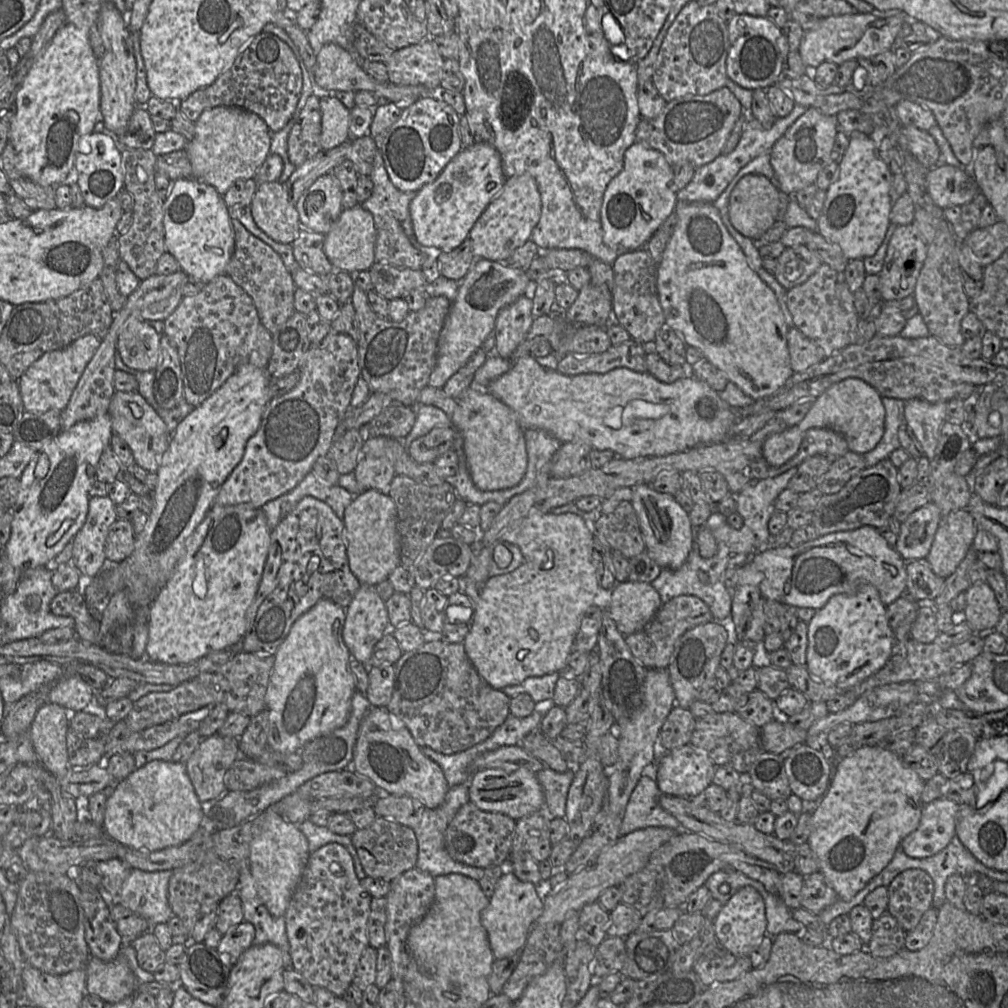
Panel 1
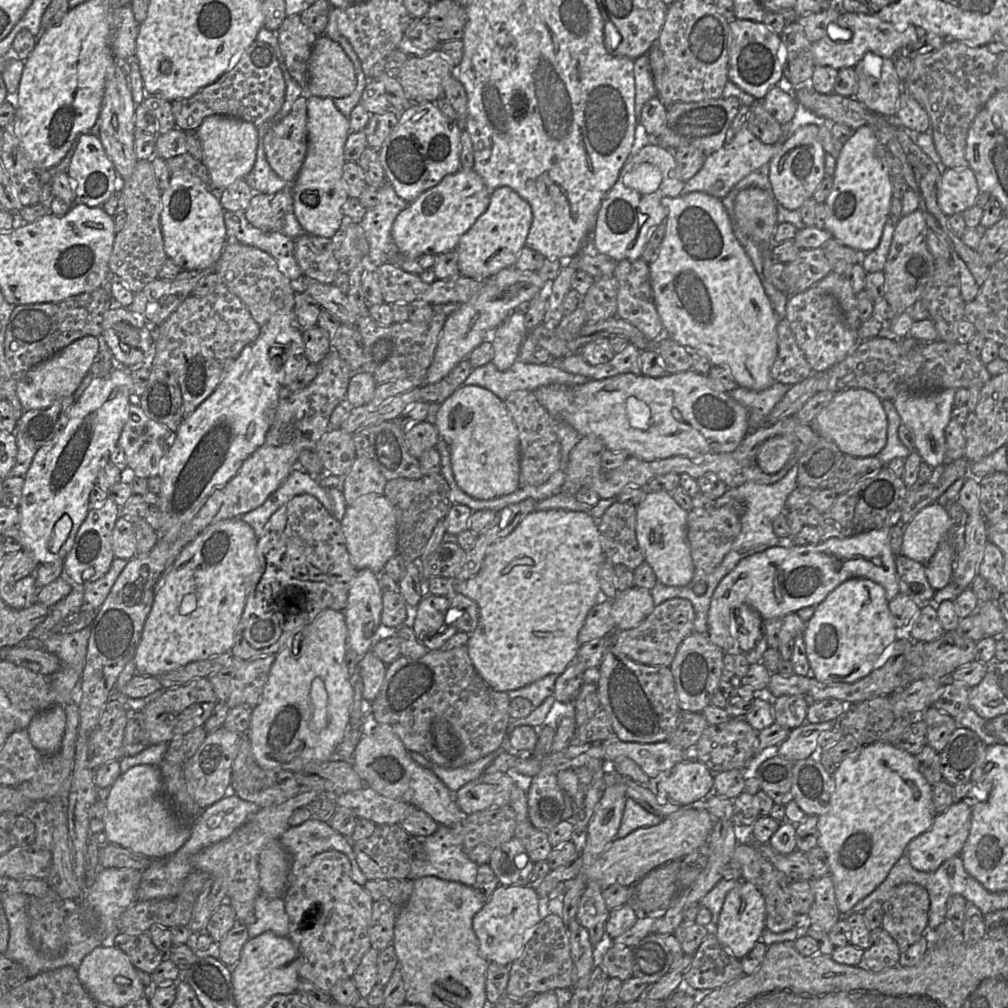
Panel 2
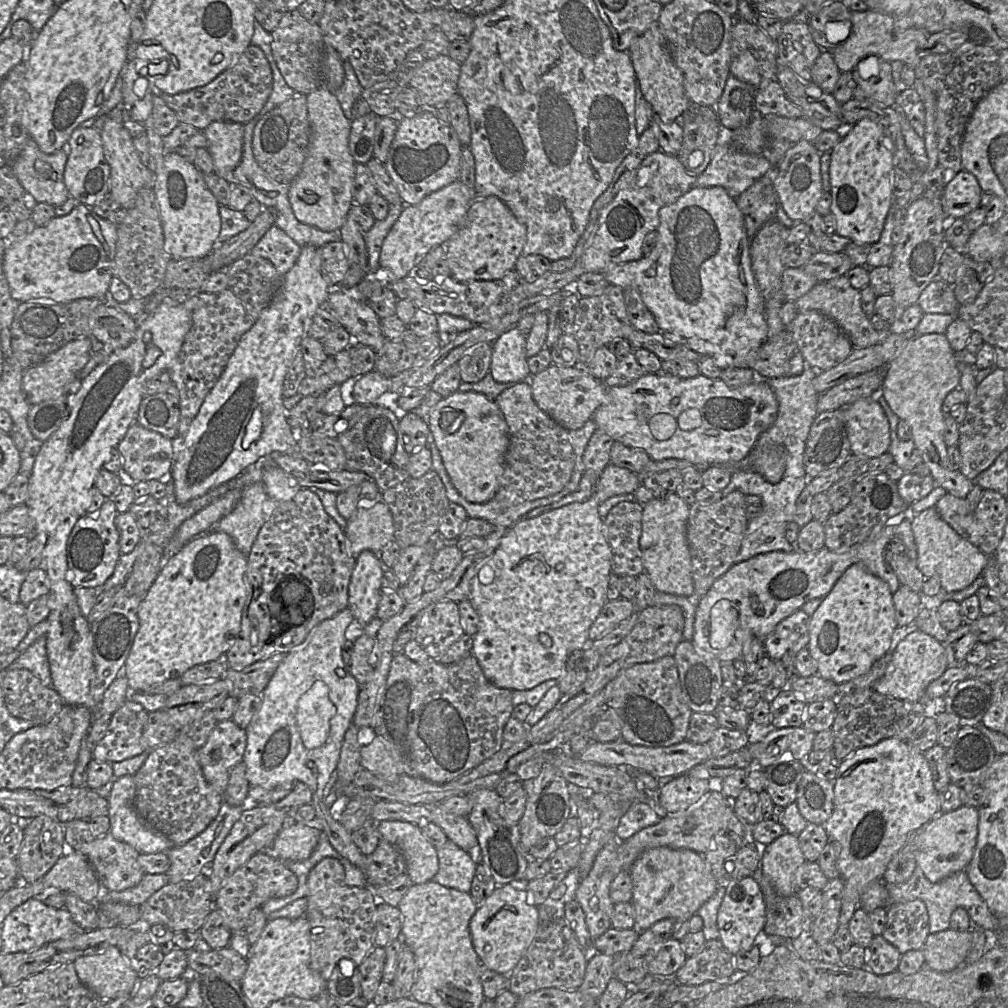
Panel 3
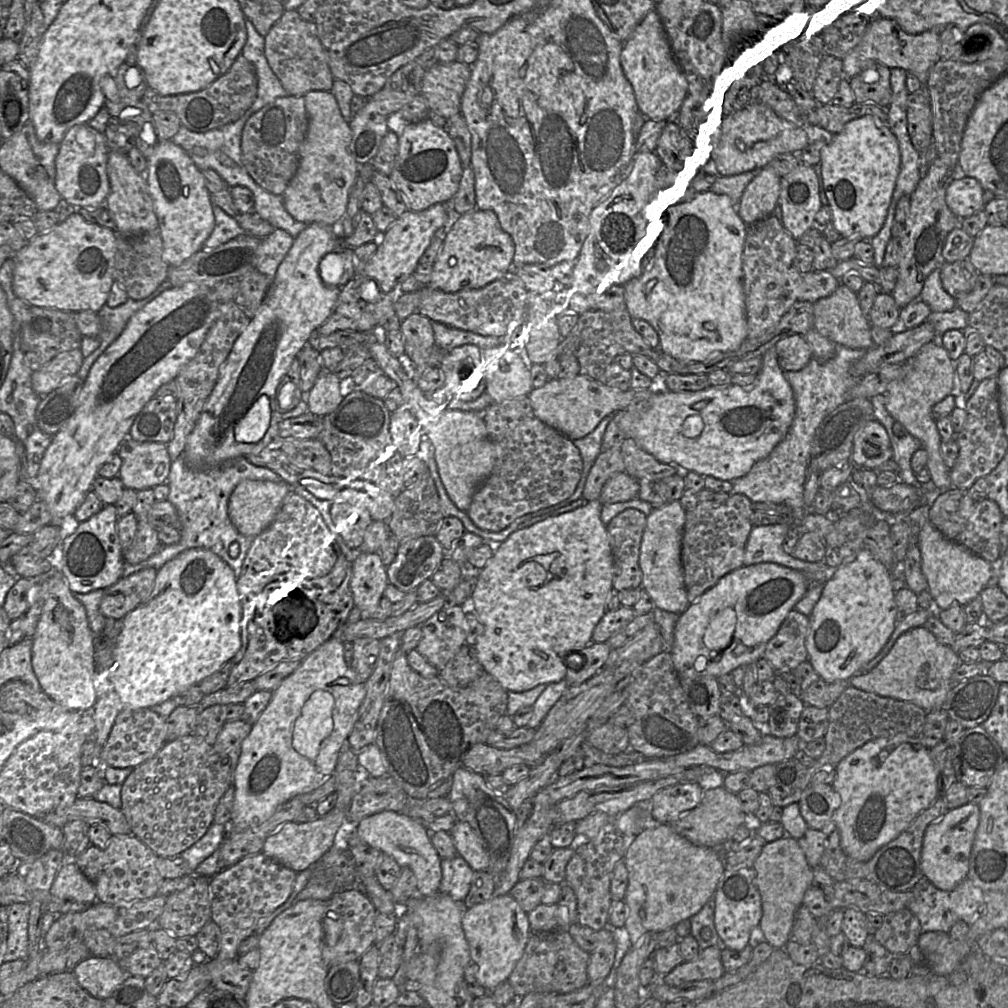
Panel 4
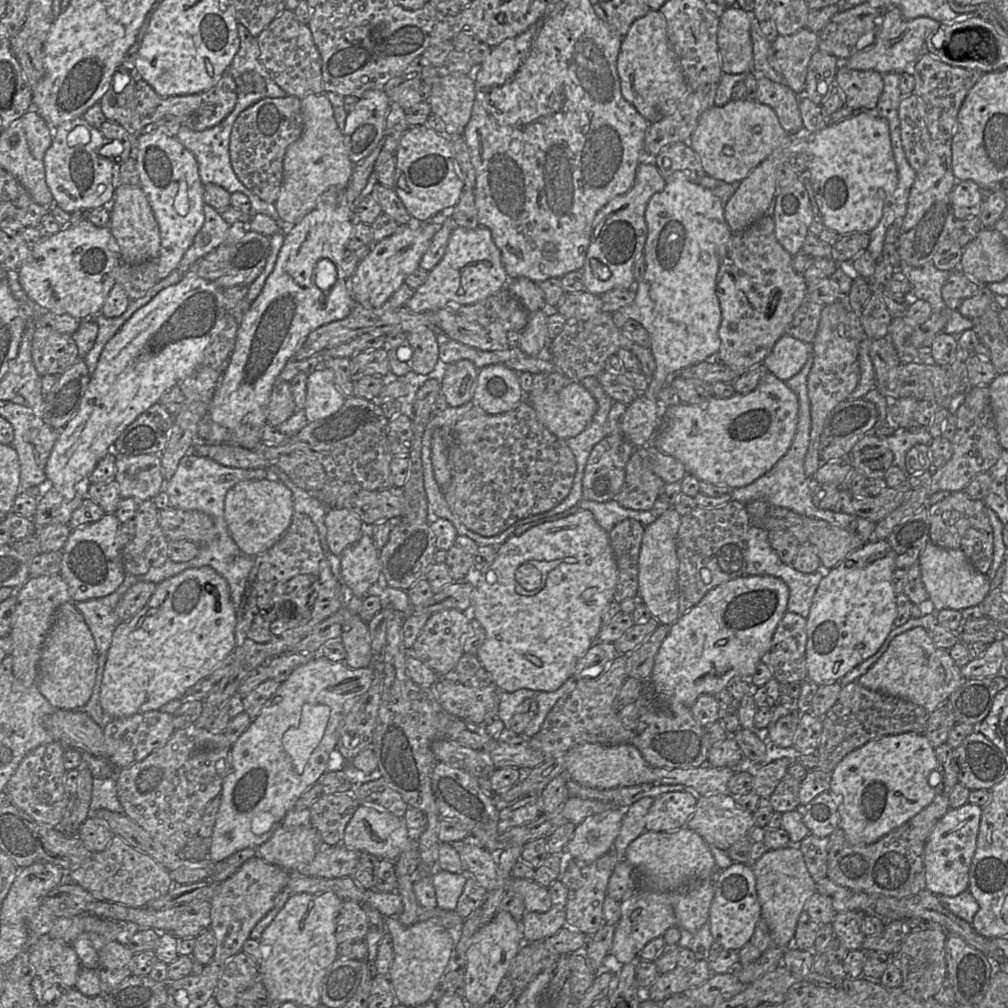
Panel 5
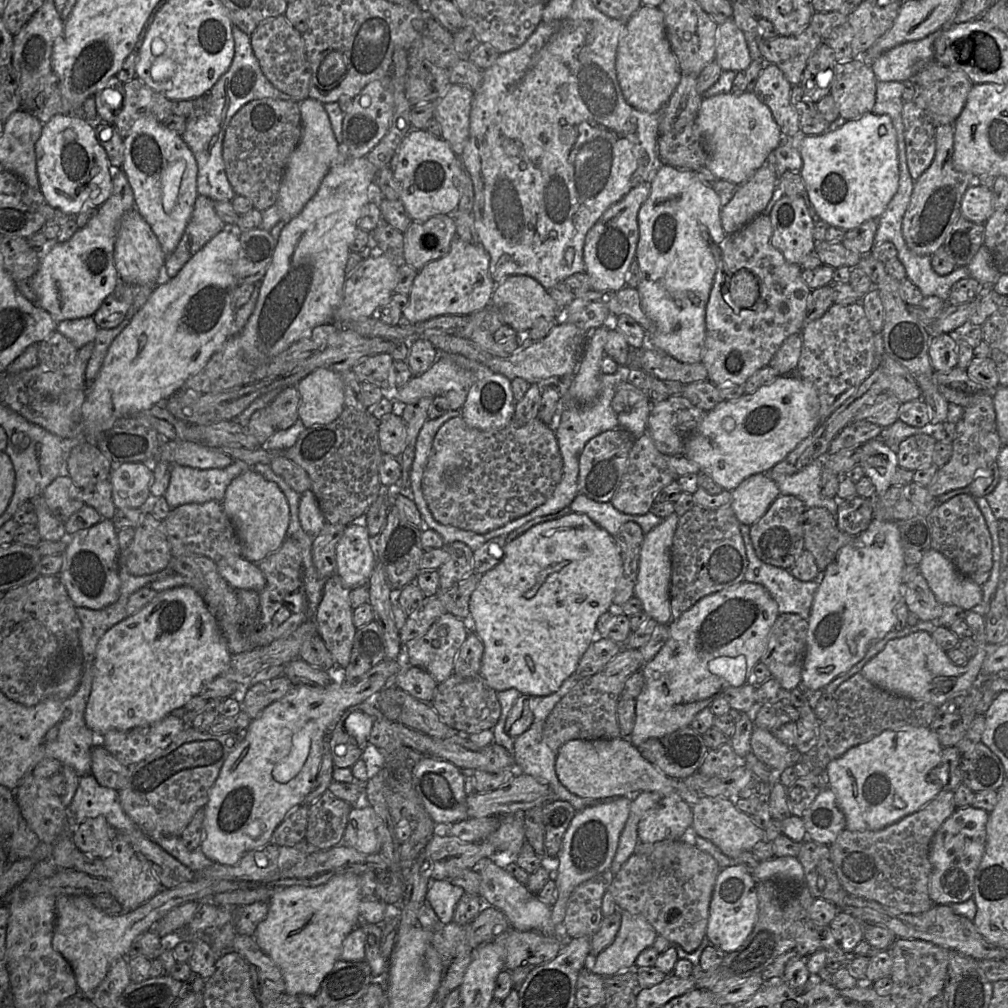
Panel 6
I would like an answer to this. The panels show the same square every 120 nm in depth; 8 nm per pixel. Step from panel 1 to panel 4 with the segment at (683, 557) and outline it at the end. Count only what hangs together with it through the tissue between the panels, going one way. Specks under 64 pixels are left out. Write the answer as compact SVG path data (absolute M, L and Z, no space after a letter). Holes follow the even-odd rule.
M679 500L668 502L660 508L653 509L646 518L639 554L639 566L642 571L641 588L650 595L655 607L676 614L684 612L690 604L687 599L681 561L682 534L685 517L686 511Z

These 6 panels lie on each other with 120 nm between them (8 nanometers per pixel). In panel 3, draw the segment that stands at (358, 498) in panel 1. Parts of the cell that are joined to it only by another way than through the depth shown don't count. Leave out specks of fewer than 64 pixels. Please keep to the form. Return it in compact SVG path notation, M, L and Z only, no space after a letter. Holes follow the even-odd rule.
M381 500L371 508L358 508L348 519L345 534L354 556L364 550L379 554L394 540L393 517L388 505Z

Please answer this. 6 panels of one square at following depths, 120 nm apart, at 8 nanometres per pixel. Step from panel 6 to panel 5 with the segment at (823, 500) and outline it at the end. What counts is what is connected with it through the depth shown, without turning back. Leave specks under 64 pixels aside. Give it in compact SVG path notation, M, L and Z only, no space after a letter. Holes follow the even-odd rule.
M812 351L804 367L799 373L785 381L787 385L795 392L799 400L798 422L796 434L793 442L786 454L769 470L767 473L756 479L751 484L730 489L734 500L743 504L763 500L770 506L790 509L798 514L805 515L820 520L824 520L834 526L848 530L850 524L856 517L851 514L835 512L831 509L820 509L813 503L813 494L815 492L815 479L810 479L805 473L805 457L810 444L811 431L811 406L808 395L807 379L813 365Z

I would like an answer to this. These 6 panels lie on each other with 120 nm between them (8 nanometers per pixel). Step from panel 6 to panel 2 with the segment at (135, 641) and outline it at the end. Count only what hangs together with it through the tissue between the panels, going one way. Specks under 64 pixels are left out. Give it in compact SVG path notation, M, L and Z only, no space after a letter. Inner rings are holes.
M238 517L209 526L181 551L157 584L153 604L133 656L137 674L159 677L191 662L231 651L253 588L253 576L258 569L257 543L253 528Z

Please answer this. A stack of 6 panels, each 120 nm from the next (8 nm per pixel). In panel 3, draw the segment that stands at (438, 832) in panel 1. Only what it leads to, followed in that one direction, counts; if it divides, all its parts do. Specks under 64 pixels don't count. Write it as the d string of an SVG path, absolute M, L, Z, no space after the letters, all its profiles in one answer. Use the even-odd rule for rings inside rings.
M448 838L446 843L437 849L437 856L439 870L432 880L446 887L470 892L479 864L475 854L466 852Z

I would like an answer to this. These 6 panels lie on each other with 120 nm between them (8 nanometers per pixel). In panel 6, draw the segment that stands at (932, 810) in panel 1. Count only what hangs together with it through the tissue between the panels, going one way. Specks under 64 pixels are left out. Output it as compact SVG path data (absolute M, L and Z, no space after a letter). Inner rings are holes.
M968 806L958 808L935 833L930 848L929 895L934 905L951 905L973 898L974 879L986 848L989 813Z

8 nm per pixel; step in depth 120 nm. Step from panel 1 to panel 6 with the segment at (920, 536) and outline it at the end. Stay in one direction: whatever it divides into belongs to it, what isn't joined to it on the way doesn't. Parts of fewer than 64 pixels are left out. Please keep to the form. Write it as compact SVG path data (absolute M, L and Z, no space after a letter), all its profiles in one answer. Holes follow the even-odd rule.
M929 549L918 568L941 605L970 611L981 603L982 587L960 574L953 563L938 551Z

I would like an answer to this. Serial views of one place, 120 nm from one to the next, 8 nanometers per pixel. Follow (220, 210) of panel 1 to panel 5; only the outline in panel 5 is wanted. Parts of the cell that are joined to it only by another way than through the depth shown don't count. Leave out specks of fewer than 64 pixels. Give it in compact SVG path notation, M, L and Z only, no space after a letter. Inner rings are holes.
M162 130L145 132L138 138L135 160L140 186L159 226L160 249L157 258L157 278L160 281L177 269L185 252L204 224L204 185L199 176L195 156L175 136L167 135ZM179 188L185 188L188 204L187 213L184 215L179 214L174 207Z

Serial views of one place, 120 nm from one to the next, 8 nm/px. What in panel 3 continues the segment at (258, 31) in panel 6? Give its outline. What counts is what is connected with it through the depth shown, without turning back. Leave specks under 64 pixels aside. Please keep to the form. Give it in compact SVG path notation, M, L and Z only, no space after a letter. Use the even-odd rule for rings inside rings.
M298 10L287 11L271 34L272 54L287 85L305 95L324 87L322 61L326 46L319 25L310 23Z

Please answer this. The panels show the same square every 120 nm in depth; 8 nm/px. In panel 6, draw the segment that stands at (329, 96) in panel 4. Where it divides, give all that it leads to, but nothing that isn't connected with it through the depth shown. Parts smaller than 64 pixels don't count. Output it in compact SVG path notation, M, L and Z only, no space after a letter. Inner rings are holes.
M306 98L298 103L301 113L301 138L288 158L276 201L280 220L285 223L297 216L316 194L330 168L349 157L334 136L323 103L312 98Z

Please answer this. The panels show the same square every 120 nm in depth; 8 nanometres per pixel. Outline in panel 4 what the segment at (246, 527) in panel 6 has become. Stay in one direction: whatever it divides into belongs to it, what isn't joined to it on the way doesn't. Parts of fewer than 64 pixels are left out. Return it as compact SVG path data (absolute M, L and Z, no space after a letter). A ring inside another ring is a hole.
M242 481L234 489L229 499L228 513L230 520L242 535L255 538L271 525L290 493L290 486L283 481Z

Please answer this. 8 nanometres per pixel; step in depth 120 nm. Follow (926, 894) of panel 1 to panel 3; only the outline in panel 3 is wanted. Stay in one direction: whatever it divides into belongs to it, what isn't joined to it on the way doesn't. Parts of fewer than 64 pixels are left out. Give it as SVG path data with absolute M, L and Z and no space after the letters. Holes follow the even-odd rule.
M922 900L891 903L886 914L887 921L881 934L884 939L901 954L923 947L930 932L928 912Z

